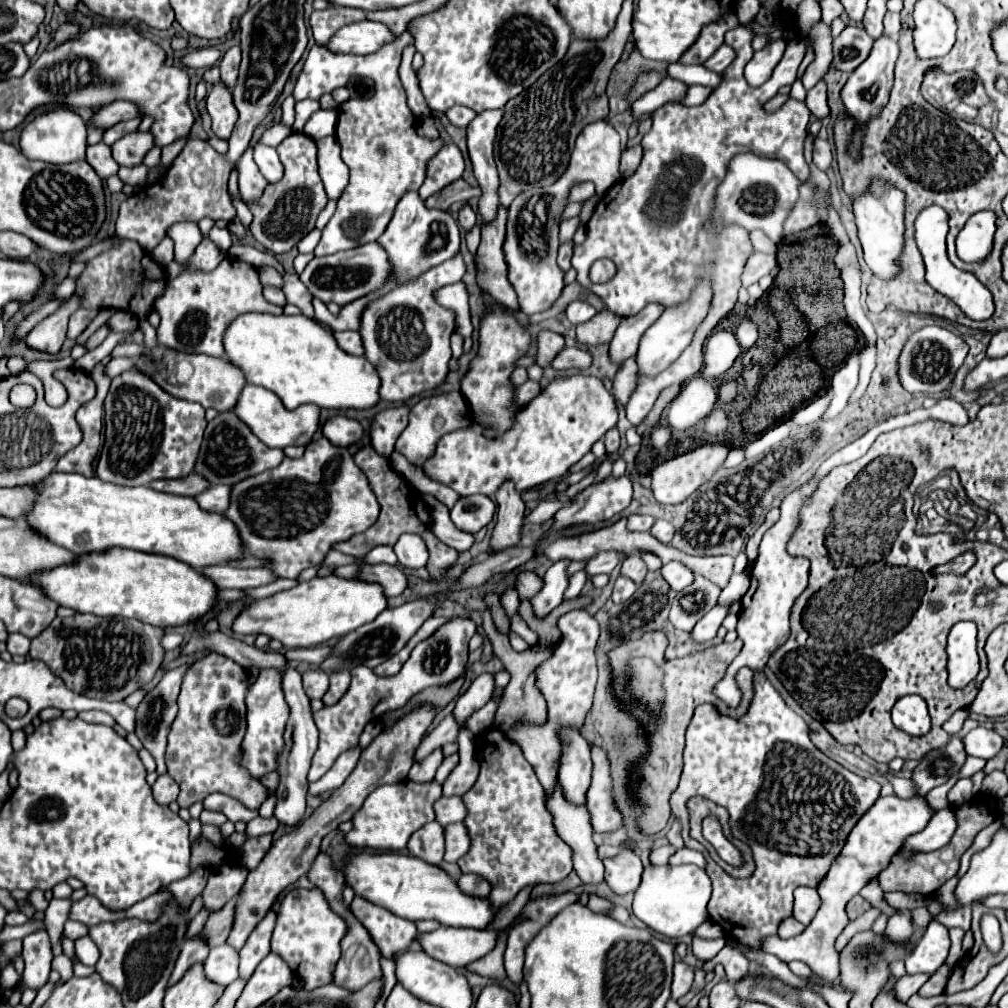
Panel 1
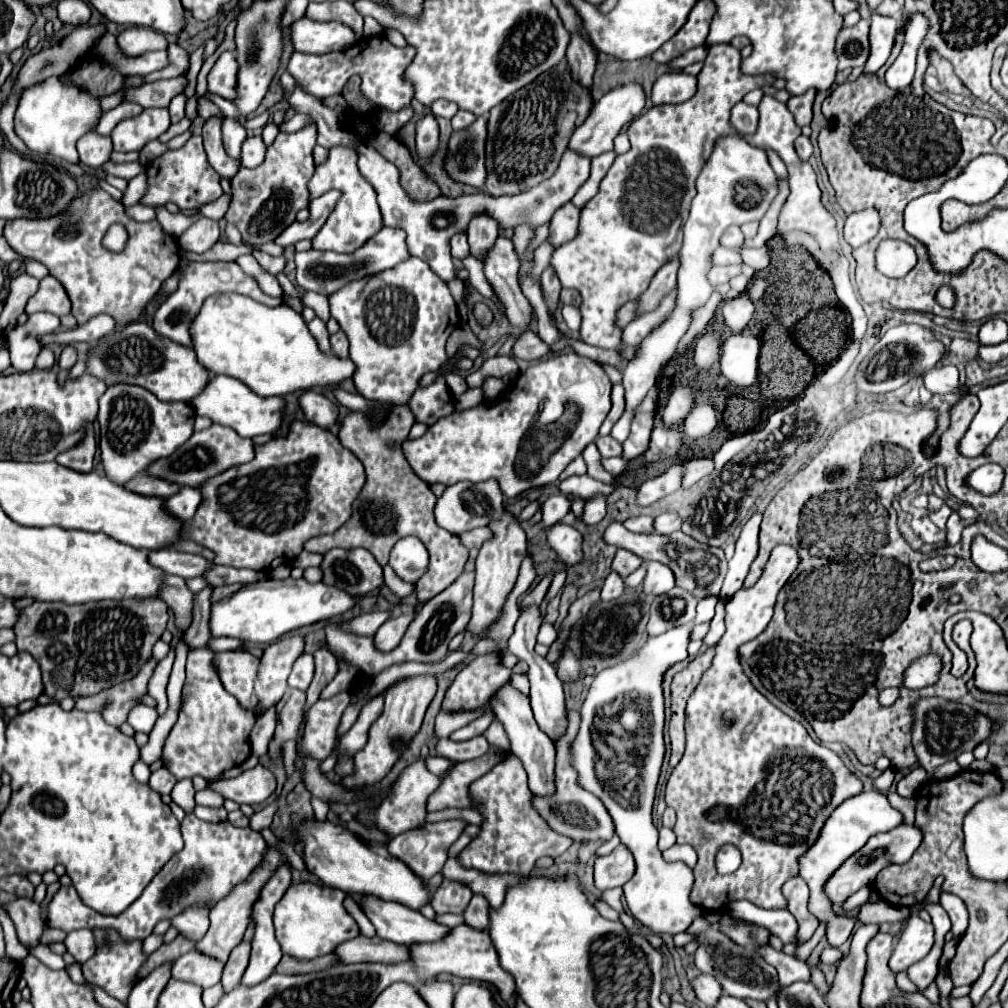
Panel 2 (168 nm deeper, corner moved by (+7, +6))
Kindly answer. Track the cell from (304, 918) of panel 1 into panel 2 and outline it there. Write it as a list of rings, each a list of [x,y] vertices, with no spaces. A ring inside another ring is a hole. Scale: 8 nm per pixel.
[[[310,881],[290,885],[274,911],[276,939],[282,947],[282,953],[292,955],[296,959],[314,959],[332,953],[332,949],[340,945],[340,941],[358,937],[358,923],[344,909],[343,901],[346,896],[346,893],[339,889],[326,885],[320,887],[318,883]]]

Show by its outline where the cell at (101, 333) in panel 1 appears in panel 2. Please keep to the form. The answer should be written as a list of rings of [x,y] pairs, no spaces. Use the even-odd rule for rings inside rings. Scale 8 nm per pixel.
[[[66,345],[64,347],[64,351],[60,353],[60,357],[58,357],[58,367],[60,369],[70,369],[70,367],[74,367],[74,363],[76,363],[76,351],[70,347],[70,345]]]

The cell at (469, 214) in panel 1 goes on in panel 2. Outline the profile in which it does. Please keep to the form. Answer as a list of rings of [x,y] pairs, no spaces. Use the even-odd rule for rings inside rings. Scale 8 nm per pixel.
[[[458,233],[458,237],[452,237],[452,257],[456,259],[466,259],[470,255],[470,249],[468,249],[468,241],[466,241],[466,235],[464,233]]]

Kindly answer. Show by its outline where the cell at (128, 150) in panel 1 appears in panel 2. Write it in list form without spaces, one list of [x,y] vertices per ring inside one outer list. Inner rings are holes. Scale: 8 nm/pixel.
[[[144,109],[140,115],[120,121],[112,131],[114,151],[140,151],[170,127],[168,109]]]

